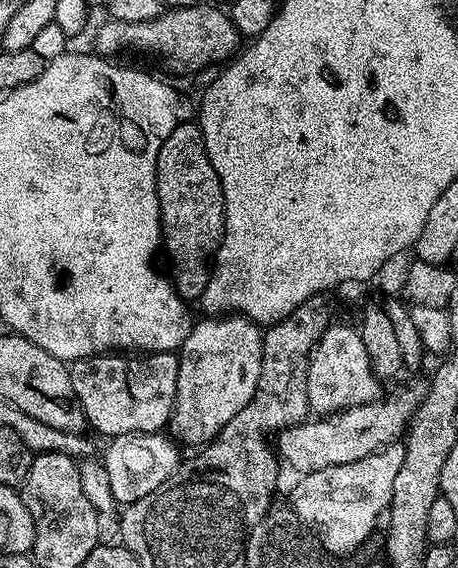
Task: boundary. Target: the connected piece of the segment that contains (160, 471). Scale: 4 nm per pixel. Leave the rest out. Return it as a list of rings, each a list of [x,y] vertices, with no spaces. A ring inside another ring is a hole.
[[[162,431],[116,435],[109,438],[105,444],[106,454],[101,455],[100,462],[108,471],[112,495],[122,507],[136,503],[136,499],[144,499],[144,495],[152,495],[156,487],[163,485],[180,468],[177,449],[179,446]]]

